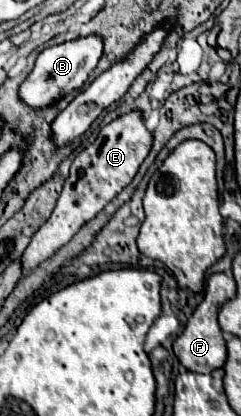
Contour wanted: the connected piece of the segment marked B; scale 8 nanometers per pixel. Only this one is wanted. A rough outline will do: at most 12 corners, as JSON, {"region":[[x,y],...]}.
{"region":[[99,34],[45,48],[21,100],[51,106],[87,82],[103,56]]}

